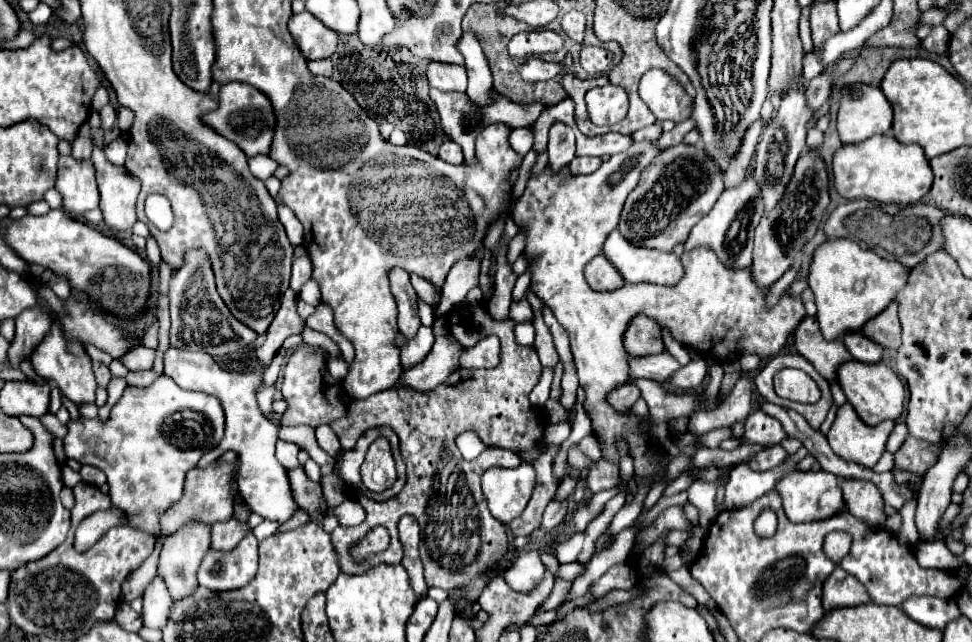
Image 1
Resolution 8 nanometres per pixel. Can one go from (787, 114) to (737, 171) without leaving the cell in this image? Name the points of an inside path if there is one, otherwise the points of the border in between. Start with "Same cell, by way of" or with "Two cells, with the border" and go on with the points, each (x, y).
Two cells, with the border (754, 158), (754, 153), (756, 152), (756, 147), (760, 135), (762, 134), (763, 126)

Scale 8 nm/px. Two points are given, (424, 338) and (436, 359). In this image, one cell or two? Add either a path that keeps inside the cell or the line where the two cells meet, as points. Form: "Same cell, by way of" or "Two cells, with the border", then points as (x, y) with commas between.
Two cells, with the border (403, 368), (409, 369), (410, 367), (412, 367), (412, 365), (420, 364), (427, 357), (427, 354), (431, 352), (431, 350), (433, 349), (435, 337)

